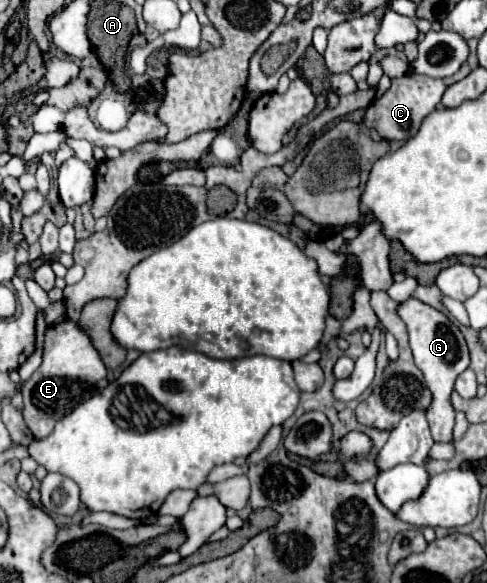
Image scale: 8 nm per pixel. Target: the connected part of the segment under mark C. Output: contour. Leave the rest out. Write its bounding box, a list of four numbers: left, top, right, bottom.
[362,74,452,140]

